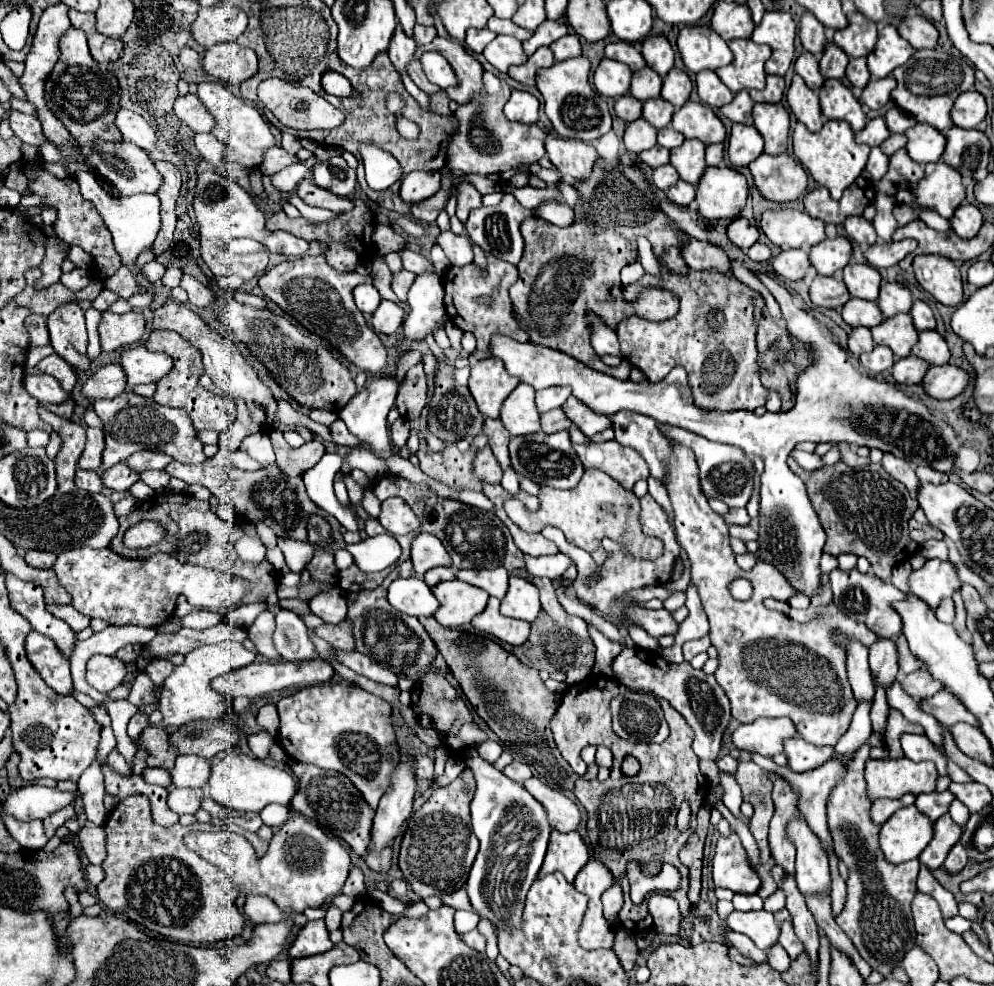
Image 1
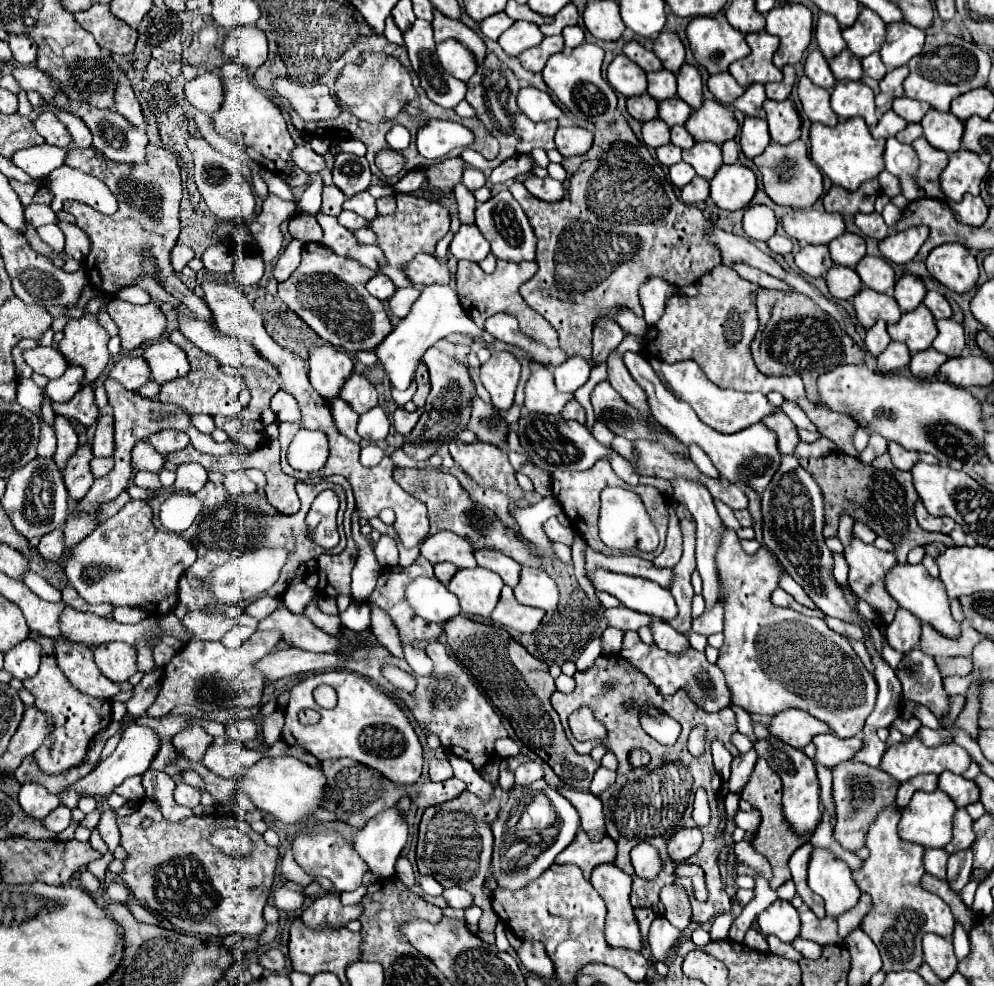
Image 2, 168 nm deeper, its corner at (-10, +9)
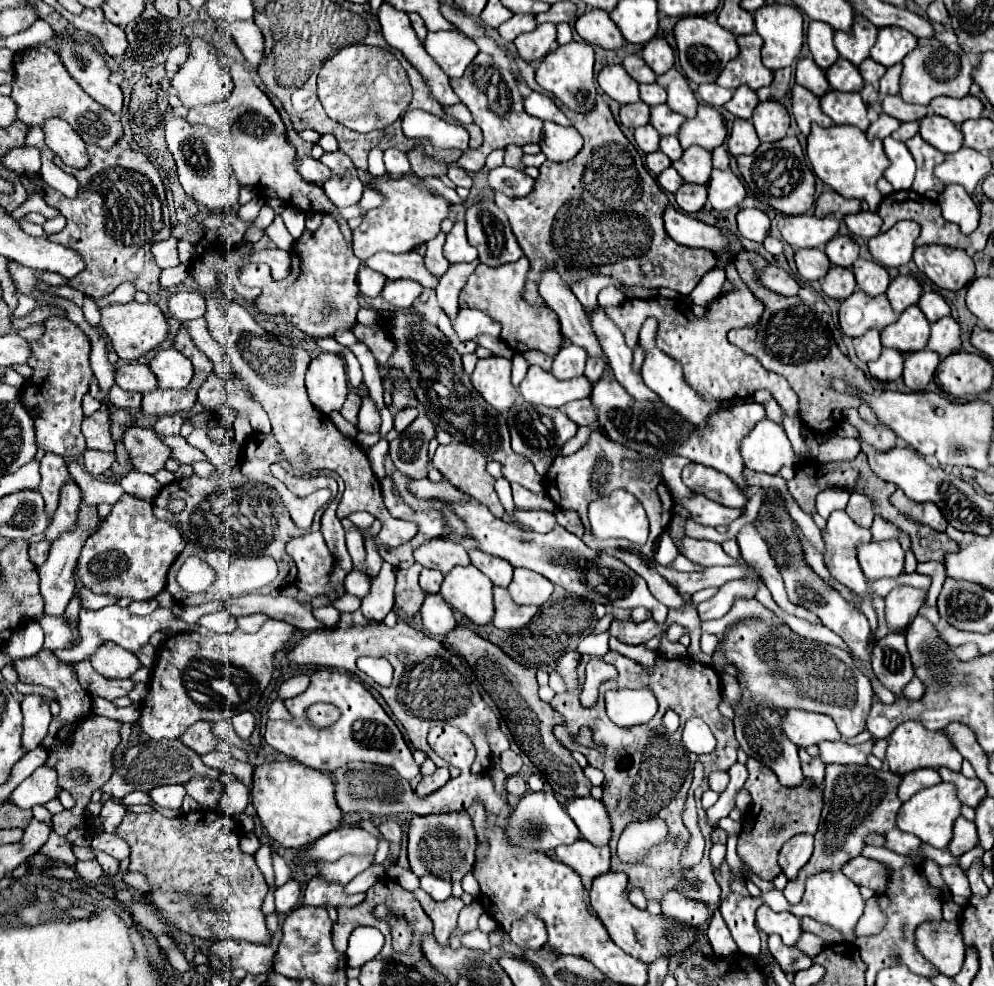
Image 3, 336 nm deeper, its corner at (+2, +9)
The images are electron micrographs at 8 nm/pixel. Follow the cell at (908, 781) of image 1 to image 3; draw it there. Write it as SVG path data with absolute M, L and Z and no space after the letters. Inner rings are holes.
M904 722L900 724L892 736L888 738L888 750L886 750L886 764L892 772L904 776L912 770L918 770L918 768L940 768L940 766L946 766L954 772L960 772L962 768L962 756L960 752L952 746L952 742L948 740L946 734L942 732L930 732L926 730L920 722Z

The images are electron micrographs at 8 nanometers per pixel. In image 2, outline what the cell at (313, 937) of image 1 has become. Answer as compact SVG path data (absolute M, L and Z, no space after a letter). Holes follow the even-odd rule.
M324 892L302 912L302 920L310 928L322 928L326 924L346 926L346 922L356 920L360 914L362 914L362 904L344 906L336 892Z

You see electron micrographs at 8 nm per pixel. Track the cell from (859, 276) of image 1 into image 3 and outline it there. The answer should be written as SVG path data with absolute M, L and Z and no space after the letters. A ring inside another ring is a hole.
M858 258L852 264L852 274L856 278L856 284L870 296L880 296L886 292L888 284L890 284L890 276L888 270L876 262L870 260L862 260Z

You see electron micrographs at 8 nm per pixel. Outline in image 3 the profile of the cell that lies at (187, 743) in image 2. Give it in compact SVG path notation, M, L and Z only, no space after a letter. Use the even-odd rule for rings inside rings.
M210 722L192 724L192 728L188 728L188 732L184 732L184 736L180 736L180 742L186 744L188 748L192 748L200 756L218 748L218 738L212 734Z

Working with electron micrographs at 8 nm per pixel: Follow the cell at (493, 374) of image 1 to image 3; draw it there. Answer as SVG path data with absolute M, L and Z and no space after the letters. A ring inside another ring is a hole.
M490 356L478 360L470 376L472 386L496 410L508 410L518 398L518 390L514 390L510 384L510 368L512 368L510 360Z

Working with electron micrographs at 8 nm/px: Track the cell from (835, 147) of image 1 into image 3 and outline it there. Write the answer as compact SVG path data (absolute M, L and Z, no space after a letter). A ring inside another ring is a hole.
M812 124L812 132L808 136L808 158L812 164L814 174L832 190L842 194L844 198L858 198L866 200L870 210L876 212L882 194L876 190L876 180L882 176L884 168L888 166L888 158L884 154L880 140L868 140L862 130L852 126L830 126L820 128Z

